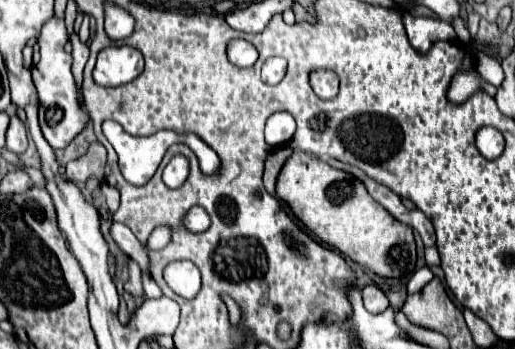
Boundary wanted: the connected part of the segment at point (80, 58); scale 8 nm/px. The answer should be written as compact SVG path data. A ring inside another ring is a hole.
M74 32L70 37L70 42L67 42L65 45L65 51L67 51L68 53L72 52L73 57L72 71L77 83L77 87L79 87L78 99L81 102L83 102L82 95L83 70L90 55L89 47L85 43L82 43L79 39L78 34Z

